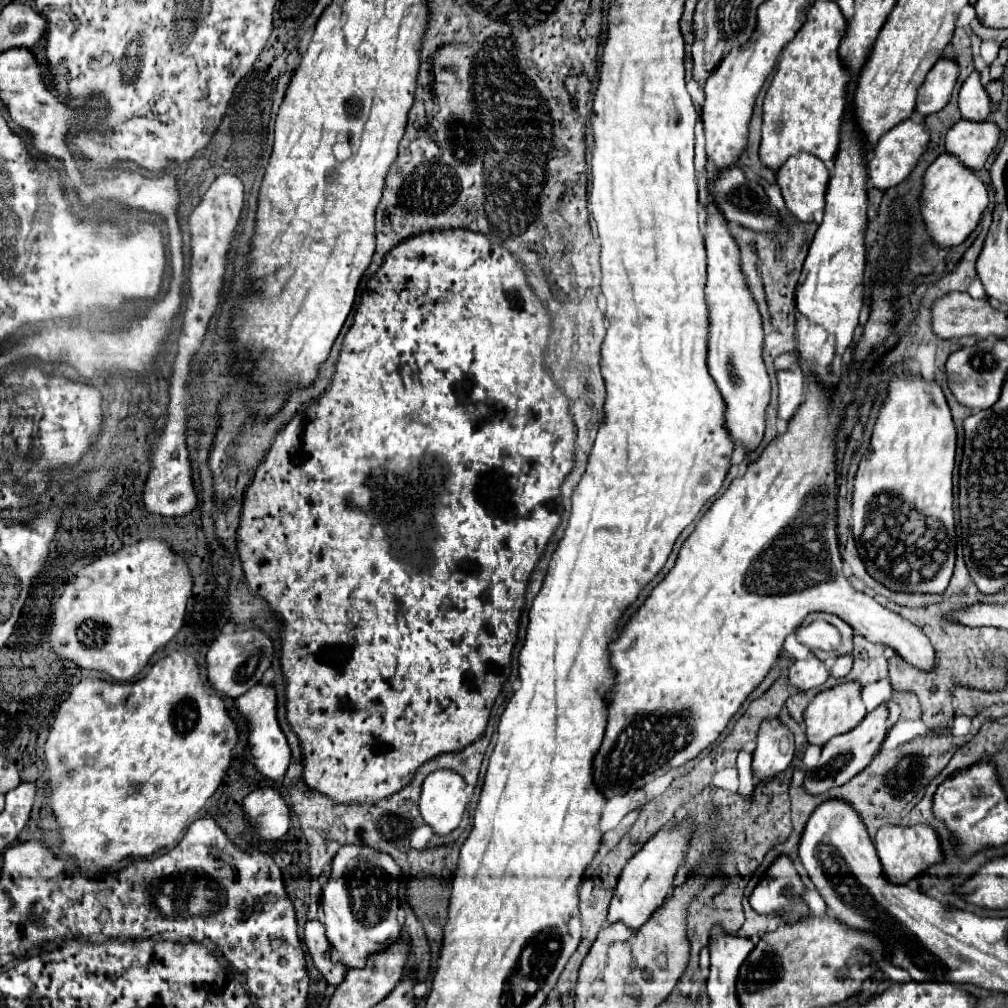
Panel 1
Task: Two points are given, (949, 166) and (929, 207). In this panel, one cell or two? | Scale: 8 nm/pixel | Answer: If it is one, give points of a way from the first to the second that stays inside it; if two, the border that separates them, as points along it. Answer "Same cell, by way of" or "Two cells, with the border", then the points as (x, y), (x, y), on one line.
Same cell, by way of (934, 203)

